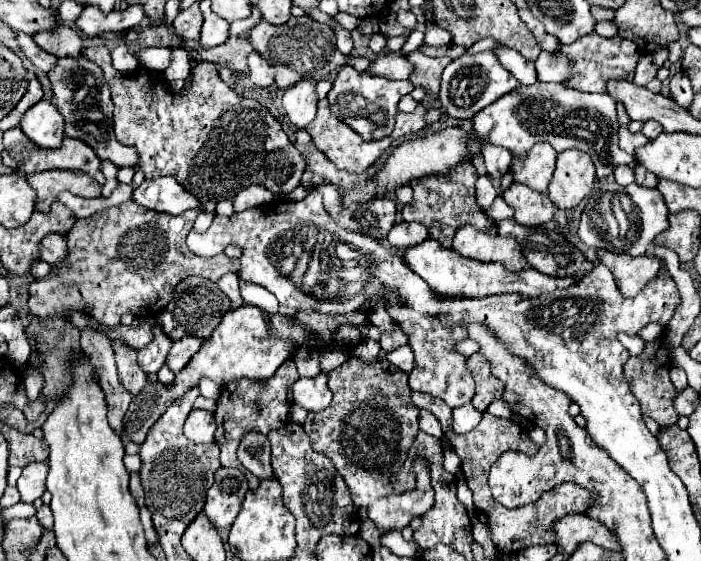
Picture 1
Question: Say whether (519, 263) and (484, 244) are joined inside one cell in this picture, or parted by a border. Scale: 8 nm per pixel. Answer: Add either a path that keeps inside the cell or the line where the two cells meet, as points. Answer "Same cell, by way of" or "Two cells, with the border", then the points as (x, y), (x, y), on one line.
Same cell, by way of (505, 248)

